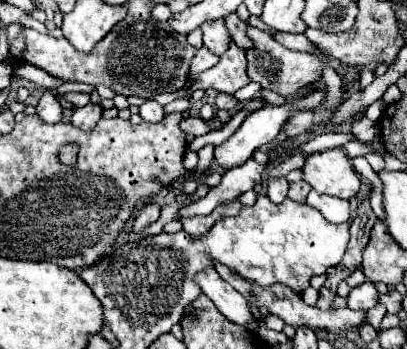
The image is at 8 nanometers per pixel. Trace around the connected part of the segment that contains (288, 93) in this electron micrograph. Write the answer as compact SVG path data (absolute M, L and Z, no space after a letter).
M249 26L247 34L249 34L249 38L253 38L253 44L255 44L253 50L247 50L247 60L249 60L247 74L253 82L261 84L261 88L269 88L269 90L281 94L283 98L293 100L299 96L301 88L315 84L323 76L323 62L315 54L289 50L283 44L279 44L271 34L261 32L253 26Z

